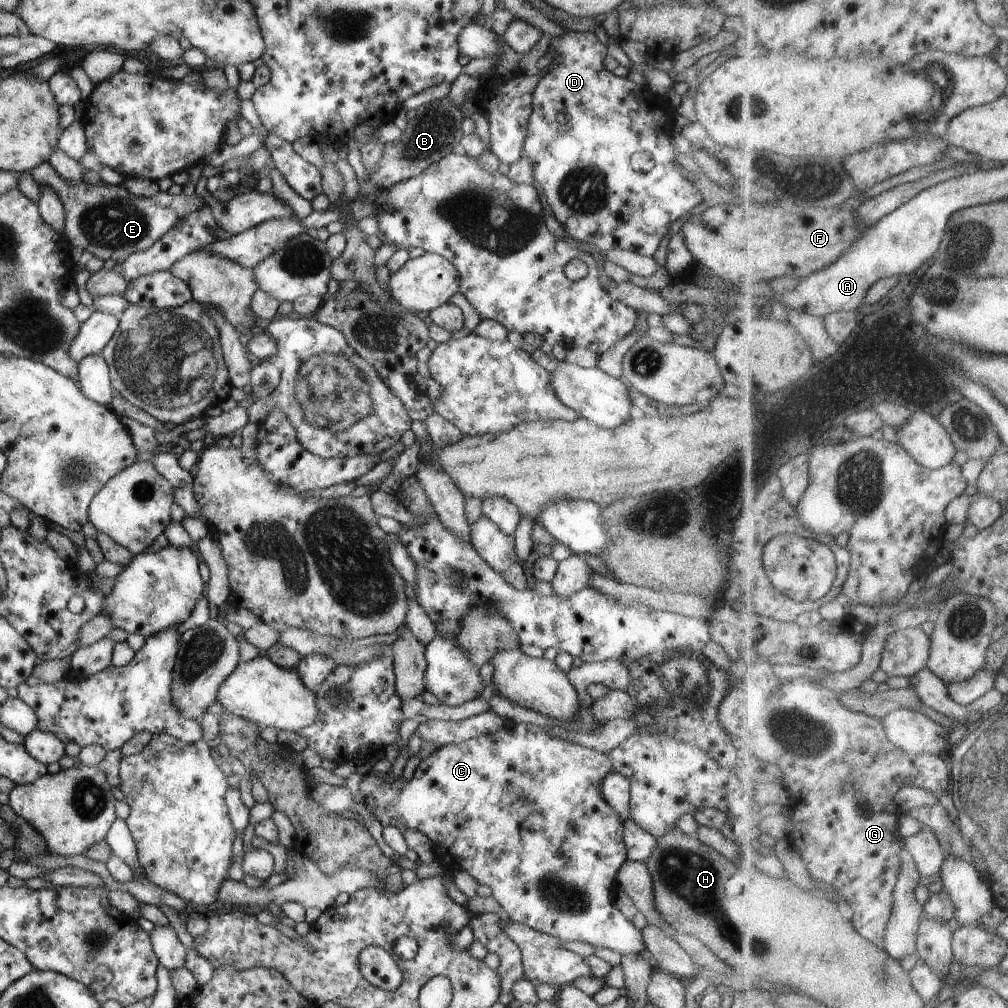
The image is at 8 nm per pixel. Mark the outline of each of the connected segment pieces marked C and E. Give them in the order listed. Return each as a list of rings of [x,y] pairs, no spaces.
[[[509,722],[496,732],[485,733],[461,741],[459,744],[451,743],[438,748],[434,754],[424,758],[418,764],[410,782],[405,782],[402,777],[388,781],[389,774],[383,777],[367,774],[362,779],[360,790],[364,796],[364,802],[366,802],[365,806],[370,808],[383,828],[392,826],[401,832],[413,829],[424,834],[437,851],[438,862],[449,872],[467,871],[477,883],[488,886],[496,902],[500,903],[505,915],[512,923],[528,926],[559,940],[577,940],[591,945],[604,946],[624,956],[639,953],[644,948],[644,942],[642,942],[642,932],[639,928],[636,928],[631,920],[626,920],[626,916],[615,905],[618,893],[616,874],[627,862],[627,853],[622,835],[623,822],[602,799],[600,793],[600,784],[611,771],[606,753],[550,737],[540,726]]]
[[[48,161],[34,168],[30,174],[40,188],[42,185],[50,186],[60,196],[65,213],[61,234],[72,249],[79,248],[101,260],[110,259],[121,264],[128,256],[151,248],[189,215],[202,211],[209,199],[198,194],[190,196],[185,191],[180,195],[159,191],[151,198],[138,198],[123,185],[110,185],[101,180],[92,186],[84,181],[64,179]]]

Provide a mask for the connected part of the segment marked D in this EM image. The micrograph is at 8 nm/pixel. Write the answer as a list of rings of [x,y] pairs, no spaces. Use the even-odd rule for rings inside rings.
[[[570,31],[561,38],[552,39],[547,52],[556,50],[557,56],[549,65],[550,71],[541,79],[533,93],[533,110],[529,117],[528,135],[524,144],[522,156],[532,164],[536,186],[540,188],[552,214],[563,227],[564,236],[569,236],[576,241],[596,246],[600,250],[620,248],[626,251],[636,252],[646,257],[656,257],[662,252],[665,240],[668,238],[669,228],[676,220],[683,218],[693,209],[703,206],[701,194],[695,189],[687,172],[676,161],[680,155],[677,150],[676,135],[673,134],[671,121],[674,112],[674,102],[667,97],[658,96],[650,92],[647,86],[638,86],[628,78],[616,77],[612,72],[606,70],[603,62],[606,58],[606,48],[600,44],[598,38],[592,32]]]

